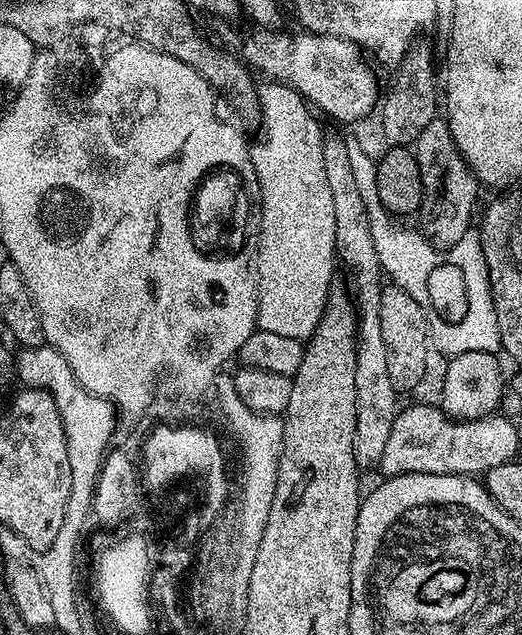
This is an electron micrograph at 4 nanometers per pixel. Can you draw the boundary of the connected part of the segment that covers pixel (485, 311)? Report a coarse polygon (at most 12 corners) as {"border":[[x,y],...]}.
{"border":[[479,232],[458,239],[468,315],[434,345],[449,358],[500,349]]}

